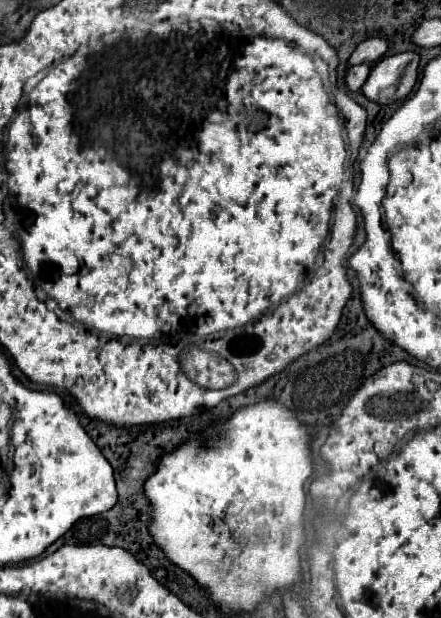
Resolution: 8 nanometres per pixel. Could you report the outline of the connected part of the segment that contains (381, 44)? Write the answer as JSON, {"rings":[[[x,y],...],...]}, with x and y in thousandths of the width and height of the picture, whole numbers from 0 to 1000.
{"rings":[[[834,61],[807,74],[798,91],[789,94],[789,107],[807,104],[844,104],[880,81],[880,68],[871,61]]]}

